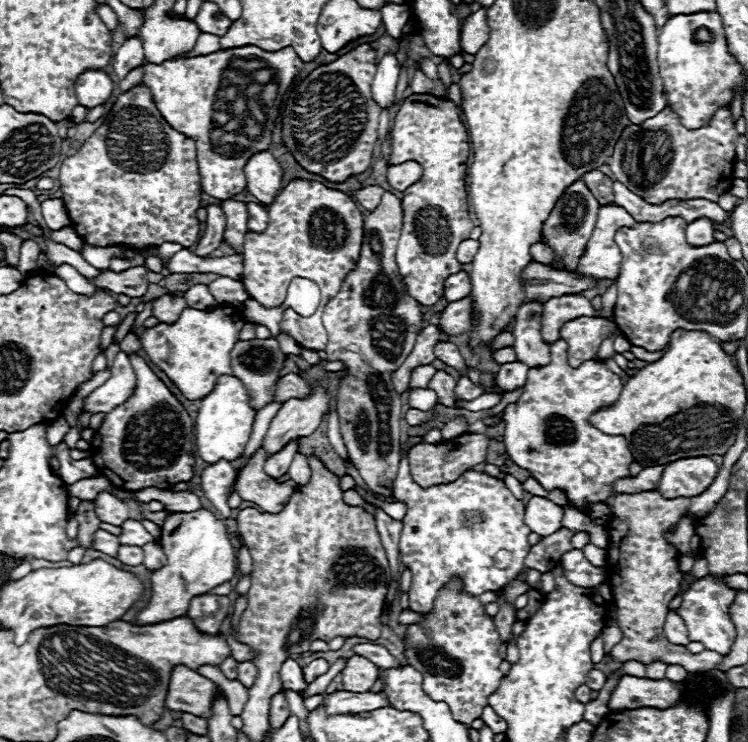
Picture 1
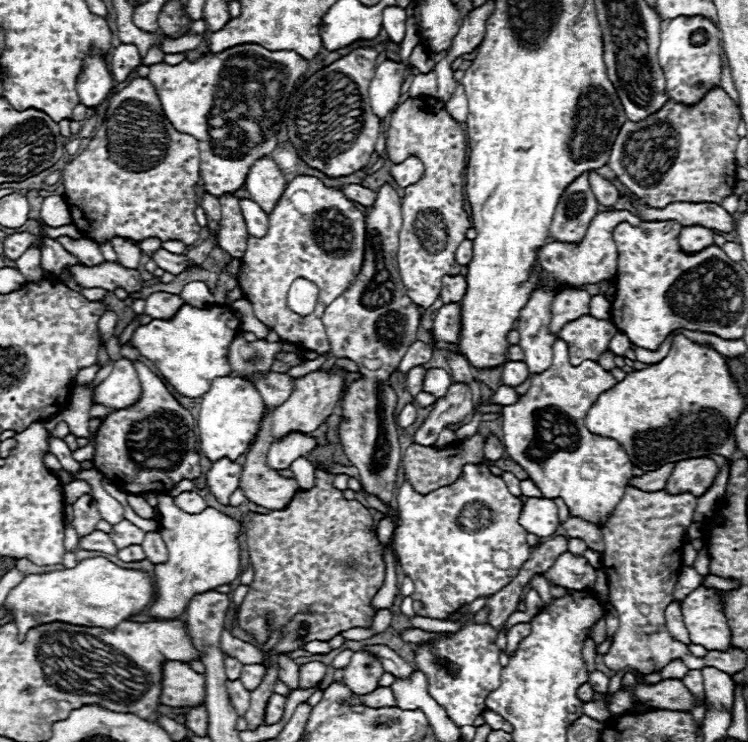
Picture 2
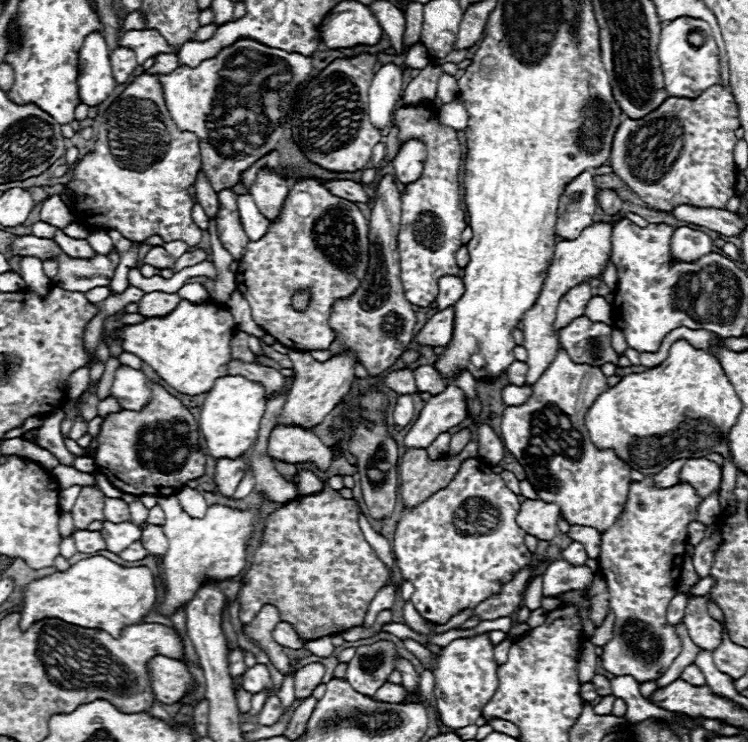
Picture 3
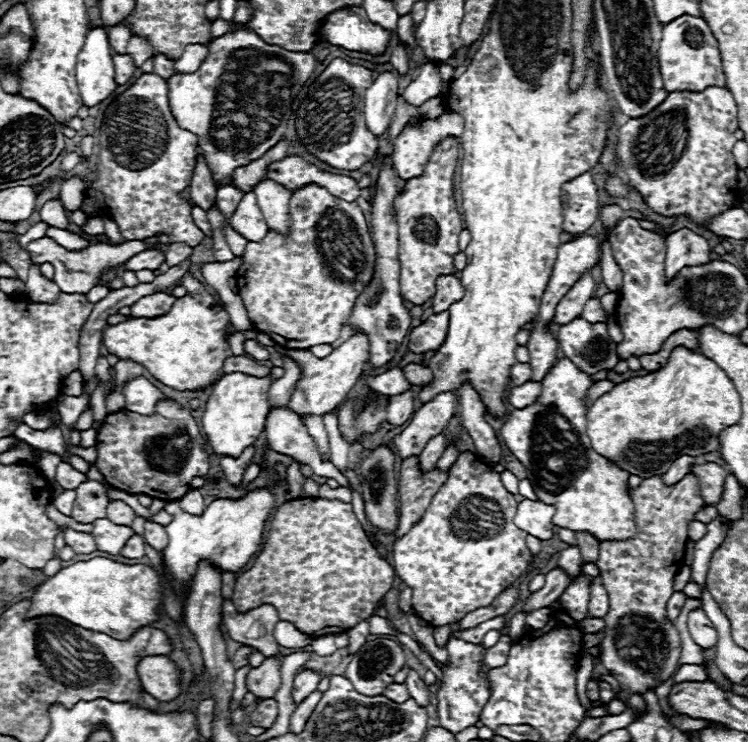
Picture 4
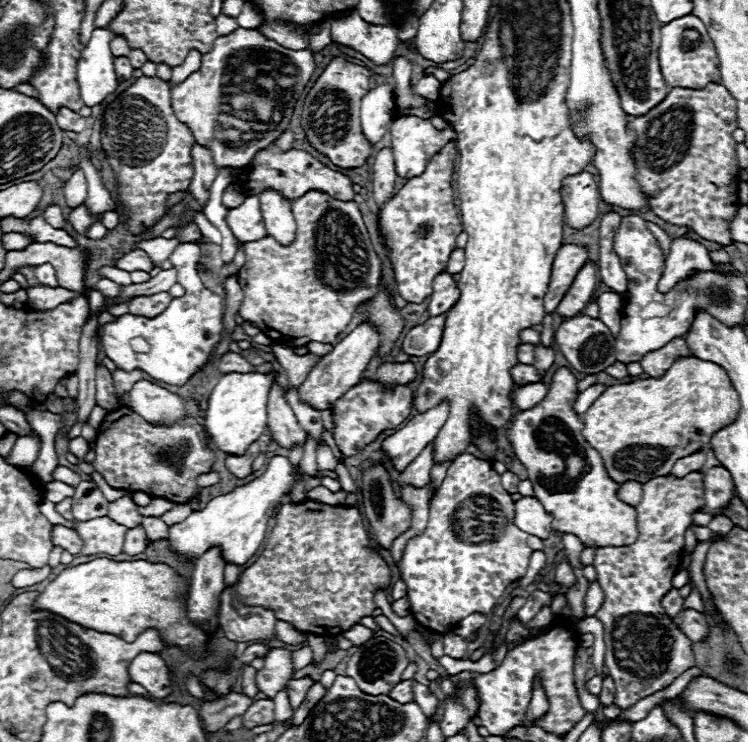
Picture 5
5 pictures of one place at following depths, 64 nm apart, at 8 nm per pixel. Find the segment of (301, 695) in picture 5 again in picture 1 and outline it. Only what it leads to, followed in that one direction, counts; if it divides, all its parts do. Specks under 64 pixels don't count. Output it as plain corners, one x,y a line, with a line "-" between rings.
322,658
312,660
308,666
304,666
304,680
308,680
308,684
310,684
310,682
314,682
318,676
326,674
328,668
330,668
330,664
328,664
326,660
322,660

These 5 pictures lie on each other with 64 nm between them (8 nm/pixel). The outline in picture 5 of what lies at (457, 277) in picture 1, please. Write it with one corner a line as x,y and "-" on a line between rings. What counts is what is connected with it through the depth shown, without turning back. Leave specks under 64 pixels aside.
442,272
434,278
434,292
428,300
428,314
430,316
440,316
446,314
460,298
460,290
452,278
452,274

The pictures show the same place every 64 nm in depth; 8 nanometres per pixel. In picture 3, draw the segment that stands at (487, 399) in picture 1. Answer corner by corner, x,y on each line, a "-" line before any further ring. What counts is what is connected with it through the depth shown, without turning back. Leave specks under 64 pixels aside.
506,386
502,390
502,400
508,406
516,406
516,404
524,404
524,400
528,400
528,396
532,396
532,386

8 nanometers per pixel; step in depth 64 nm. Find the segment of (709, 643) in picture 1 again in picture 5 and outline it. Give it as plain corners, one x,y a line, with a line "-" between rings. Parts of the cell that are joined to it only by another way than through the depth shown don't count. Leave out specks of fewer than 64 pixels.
688,608
688,610
682,610
678,612
678,616
674,618
678,628
692,640
692,642
698,642
706,636
708,628
706,628
706,620
702,616
702,612
694,610
694,608

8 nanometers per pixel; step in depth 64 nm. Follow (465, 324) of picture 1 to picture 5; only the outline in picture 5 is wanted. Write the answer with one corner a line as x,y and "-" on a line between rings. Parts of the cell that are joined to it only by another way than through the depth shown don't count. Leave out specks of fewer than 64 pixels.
440,314
440,316
426,320
420,326
414,326
402,340
402,352
410,356
432,354
440,346
444,322
446,322
446,316

